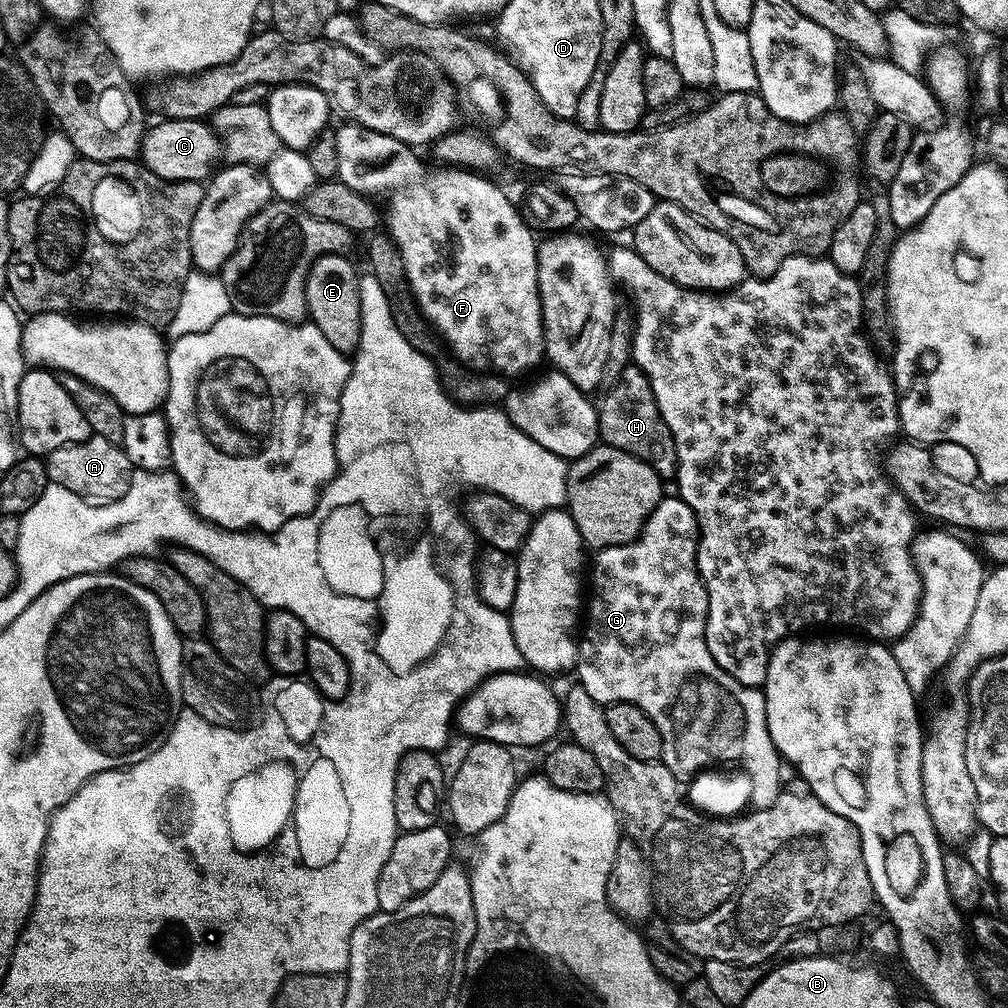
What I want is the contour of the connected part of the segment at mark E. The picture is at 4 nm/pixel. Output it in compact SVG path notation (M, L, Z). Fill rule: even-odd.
M322 254L308 269L304 283L304 303L311 323L316 325L334 350L355 353L360 345L360 276L344 254Z

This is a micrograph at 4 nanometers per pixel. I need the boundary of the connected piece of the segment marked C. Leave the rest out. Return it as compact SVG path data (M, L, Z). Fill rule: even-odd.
M164 118L161 124L147 129L141 147L142 163L163 180L194 180L204 182L221 167L224 142L211 123L204 120Z

